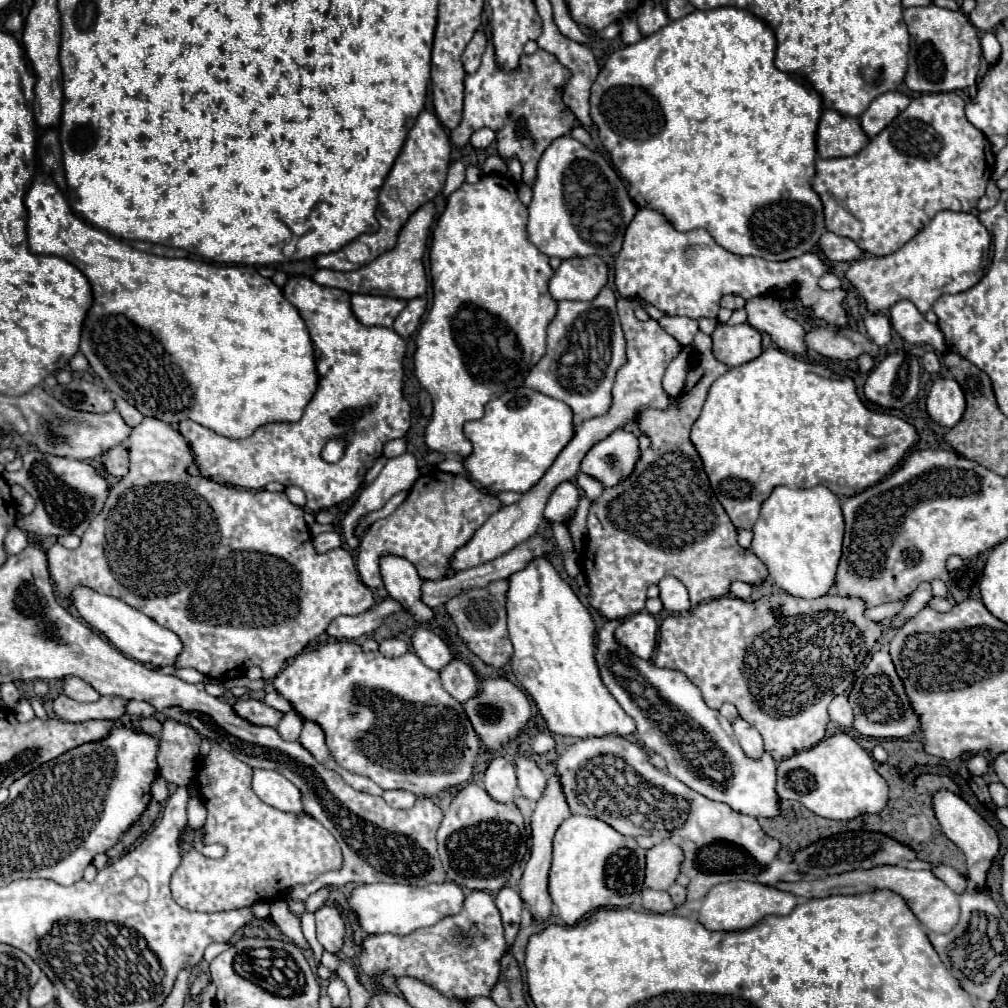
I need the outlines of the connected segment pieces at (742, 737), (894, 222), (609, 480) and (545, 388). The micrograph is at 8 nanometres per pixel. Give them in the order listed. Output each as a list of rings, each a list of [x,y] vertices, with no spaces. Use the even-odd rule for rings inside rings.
[[[737,718],[733,722],[733,730],[735,730],[735,736],[737,736],[737,740],[739,740],[739,744],[747,756],[751,756],[751,758],[763,756],[763,752],[765,752],[763,750],[763,738],[751,724],[747,724],[743,718]]]
[[[955,92],[923,94],[855,156],[815,160],[811,188],[819,194],[825,212],[825,226],[837,236],[851,238],[863,252],[887,256],[909,242],[937,212],[971,212],[993,176],[995,156],[981,130],[965,118],[965,102]]]
[[[619,428],[611,432],[607,438],[597,442],[581,460],[581,470],[607,488],[619,484],[625,476],[629,476],[639,460],[639,444],[637,438]]]
[[[609,286],[589,302],[557,302],[557,314],[547,326],[547,352],[525,378],[527,388],[565,402],[573,410],[575,426],[611,408],[613,380],[625,364],[625,338],[615,304],[617,296]]]

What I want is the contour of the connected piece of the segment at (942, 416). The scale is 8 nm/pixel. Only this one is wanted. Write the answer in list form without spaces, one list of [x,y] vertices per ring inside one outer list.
[[[937,378],[927,394],[927,414],[933,422],[953,428],[965,412],[965,396],[953,378]]]

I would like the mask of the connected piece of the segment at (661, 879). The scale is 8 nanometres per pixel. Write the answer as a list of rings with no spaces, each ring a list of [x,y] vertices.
[[[665,840],[661,844],[655,844],[647,850],[645,886],[653,890],[667,890],[677,880],[681,864],[683,850],[675,842]]]

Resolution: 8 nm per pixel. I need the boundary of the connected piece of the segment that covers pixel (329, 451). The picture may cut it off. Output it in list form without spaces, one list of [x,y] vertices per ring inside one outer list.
[[[335,436],[335,438],[329,438],[321,450],[321,458],[325,462],[337,462],[343,452],[345,452],[345,446],[347,446],[347,440],[343,436]]]

